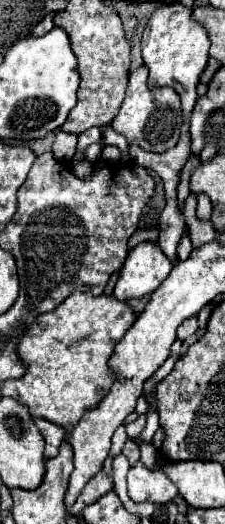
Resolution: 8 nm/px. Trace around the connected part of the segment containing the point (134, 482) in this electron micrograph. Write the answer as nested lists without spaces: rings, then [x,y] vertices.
[[[138,462],[136,466],[132,466],[128,470],[128,496],[135,503],[153,502],[155,504],[164,505],[176,498],[176,486],[174,482],[162,472],[162,468],[148,468],[142,462]]]

